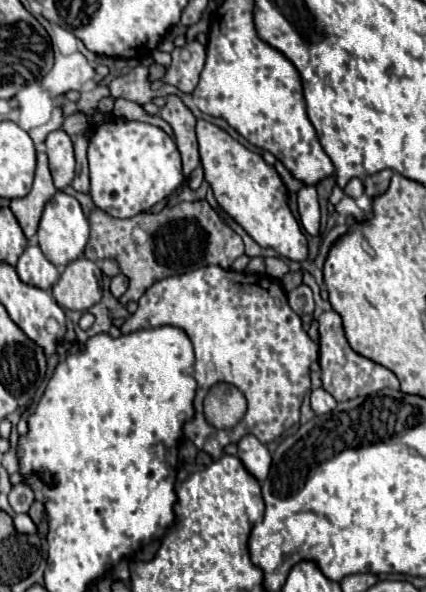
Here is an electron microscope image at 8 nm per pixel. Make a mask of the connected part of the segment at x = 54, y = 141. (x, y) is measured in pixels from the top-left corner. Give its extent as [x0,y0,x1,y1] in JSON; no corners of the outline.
[47,130,75,190]

